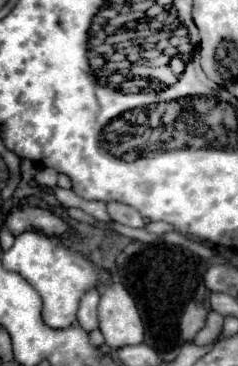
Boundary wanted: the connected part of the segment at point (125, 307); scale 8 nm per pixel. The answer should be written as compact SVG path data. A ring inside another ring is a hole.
M109 283L101 291L99 329L111 349L143 343L143 323L139 311L121 283Z

